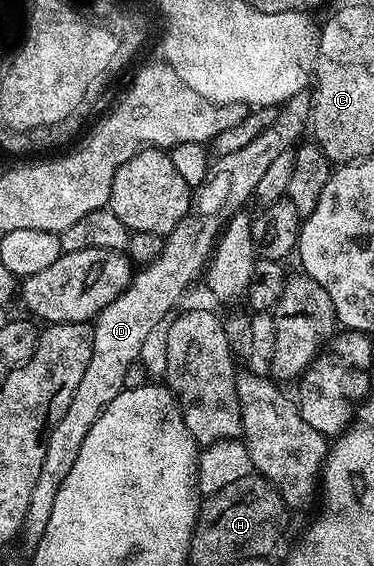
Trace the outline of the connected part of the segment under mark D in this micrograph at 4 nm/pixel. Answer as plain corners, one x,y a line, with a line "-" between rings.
307,92
293,96
288,102
284,102
282,106
278,107
273,124
269,124
259,136
254,137
249,144
246,144
245,148
240,148
237,152
232,152
229,155
218,156
210,163
207,179
200,186
192,189
189,208
185,212
185,216
181,216
181,220
177,220
177,228
173,228
173,232
169,232
163,238
161,252
154,261
138,269
125,291
100,311
94,319
92,352
88,367
85,368
85,373
75,389
75,394
73,394
67,411
47,434
44,463
41,464
40,475
37,476
26,518
23,521
23,538
24,540
26,538
31,543
31,546
38,545
45,534
45,528
49,526
53,503
60,491
61,484
65,482
70,469
77,462
77,455
81,452
81,445
84,443
85,436
88,435
89,428
96,422
100,412
124,390
127,371
139,360
138,356
142,352
151,332
158,326
165,314
170,315
172,313
172,311
170,312
171,306
178,304
179,297
187,290
187,285
198,274
200,277
207,265
207,259
211,257
211,251
215,248
215,242
223,231
223,227
227,225
227,221
233,215
240,213
246,207
243,205
247,201
252,201
255,198
257,183
261,181
263,174
273,164
273,159
276,156
282,156
285,152
294,151
295,147
299,145
301,139
306,135
303,133
308,133
312,99
312,95

